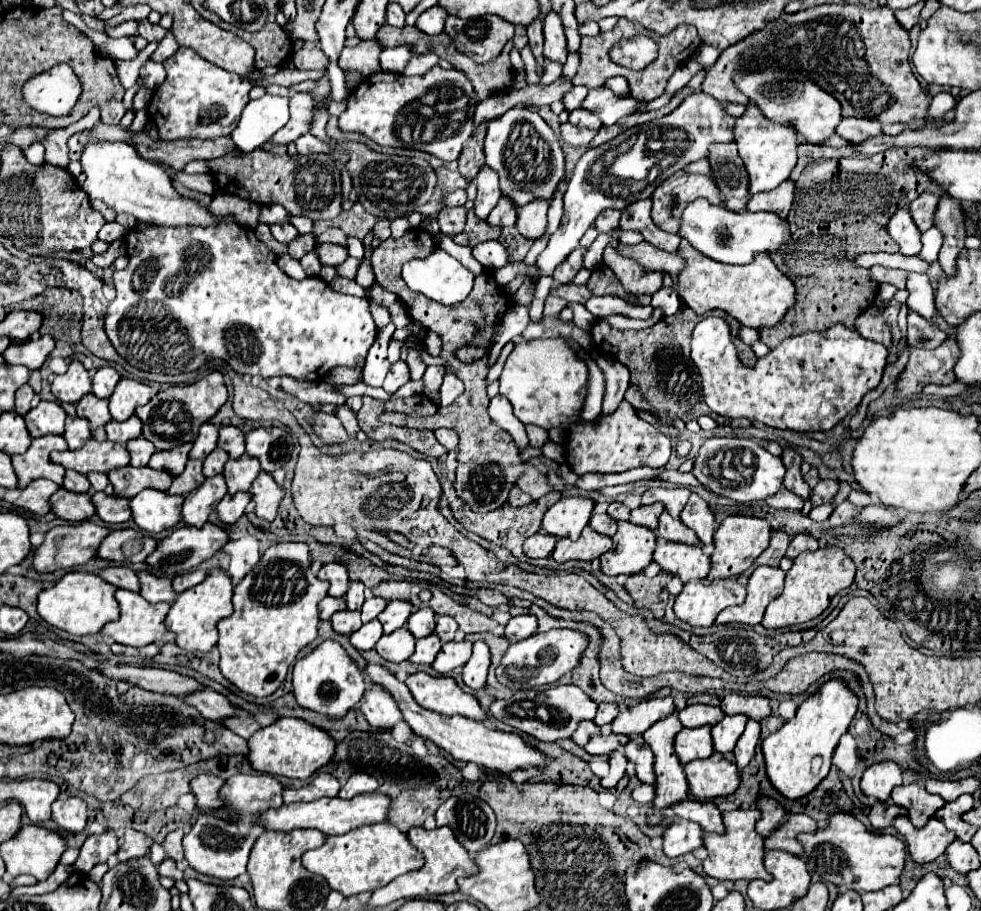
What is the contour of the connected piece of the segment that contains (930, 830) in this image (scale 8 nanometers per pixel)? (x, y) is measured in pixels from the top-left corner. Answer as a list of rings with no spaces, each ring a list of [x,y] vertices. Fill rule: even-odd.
[[[897,816],[893,826],[907,840],[909,854],[919,864],[931,862],[941,856],[947,844],[957,838],[955,832],[949,832],[935,816],[931,816],[923,828],[915,828],[907,816]]]

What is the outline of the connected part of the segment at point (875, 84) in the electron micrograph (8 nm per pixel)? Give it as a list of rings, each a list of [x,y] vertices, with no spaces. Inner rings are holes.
[[[855,4],[815,6],[795,14],[783,12],[781,18],[769,20],[763,30],[757,30],[723,50],[719,60],[707,68],[701,90],[719,102],[747,104],[749,98],[735,86],[733,76],[779,66],[799,70],[807,80],[833,94],[843,106],[843,116],[875,118],[883,124],[903,122],[915,130],[921,128],[927,118],[931,94],[919,86],[915,74],[911,74],[907,58],[909,34],[901,28],[891,8],[867,8]],[[857,36],[863,44],[863,56],[857,56]],[[859,60],[861,66],[865,60],[867,68],[857,68]]]

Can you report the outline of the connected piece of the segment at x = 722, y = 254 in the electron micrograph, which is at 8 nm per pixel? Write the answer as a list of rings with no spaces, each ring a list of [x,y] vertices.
[[[697,198],[685,208],[679,236],[687,238],[705,256],[725,264],[751,264],[757,254],[777,252],[791,242],[789,222],[775,212],[731,212],[709,204],[705,198]]]

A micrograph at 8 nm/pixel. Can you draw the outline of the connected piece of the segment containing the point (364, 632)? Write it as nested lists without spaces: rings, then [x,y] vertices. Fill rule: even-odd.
[[[371,620],[367,624],[363,624],[357,632],[351,634],[351,644],[357,648],[357,650],[371,650],[375,648],[377,640],[383,636],[383,626],[379,624],[379,620]]]

